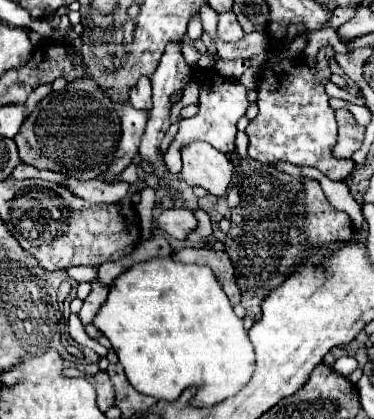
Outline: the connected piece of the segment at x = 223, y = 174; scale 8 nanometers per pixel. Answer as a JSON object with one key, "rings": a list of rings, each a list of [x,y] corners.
{"rings":[[[195,142],[183,150],[181,178],[189,186],[201,186],[209,194],[221,198],[233,178],[233,164],[225,154],[209,146],[207,142]]]}

